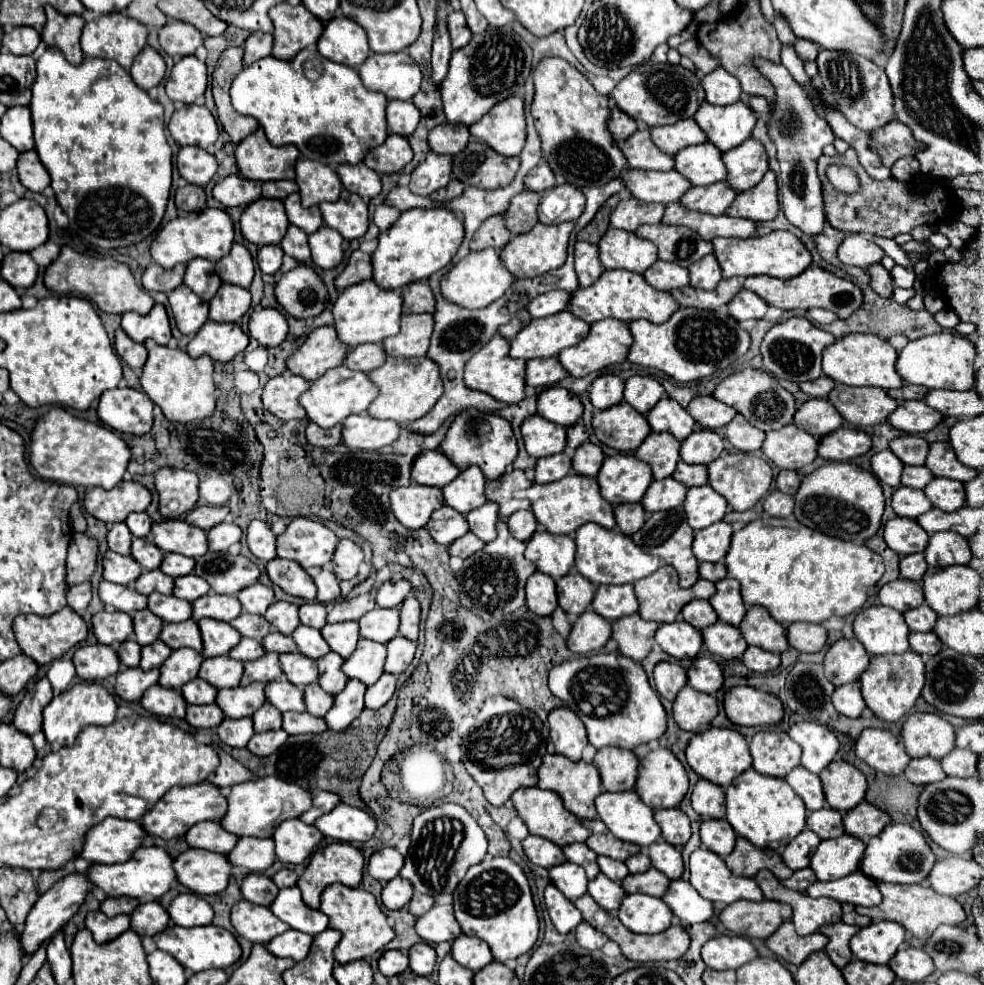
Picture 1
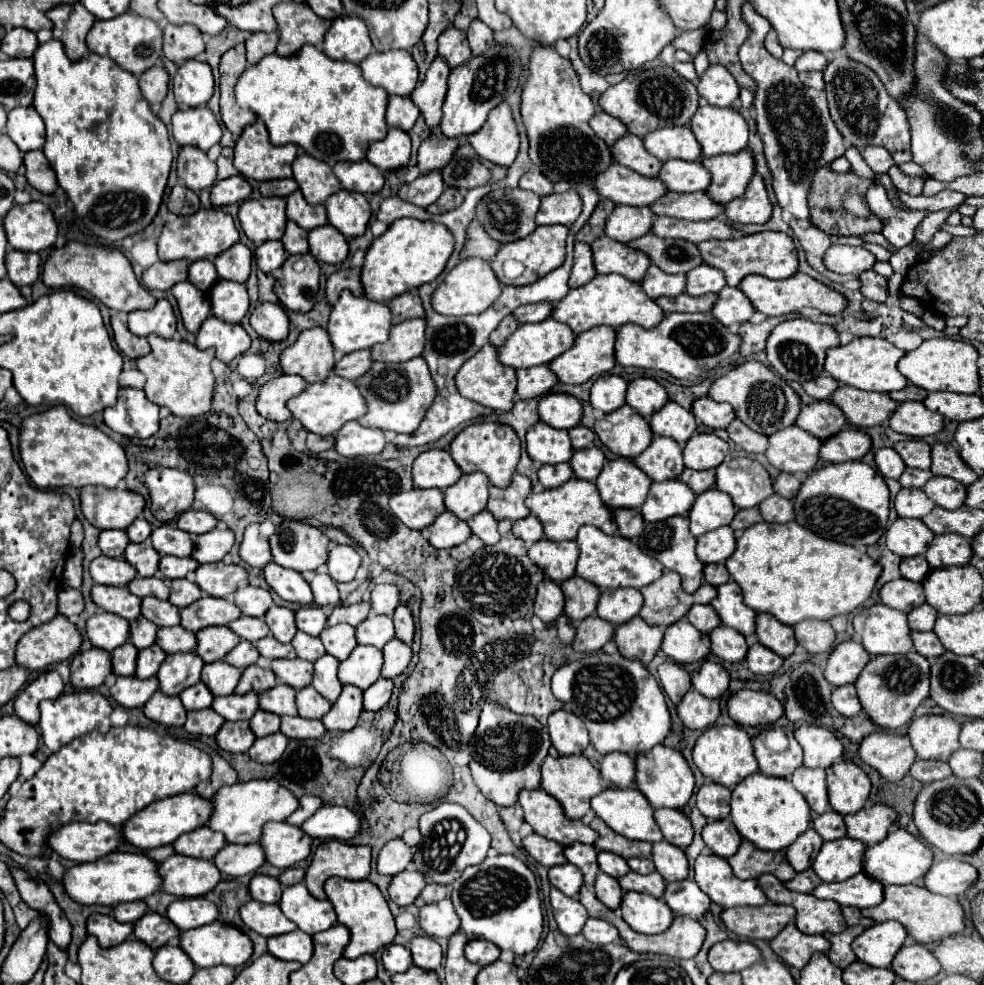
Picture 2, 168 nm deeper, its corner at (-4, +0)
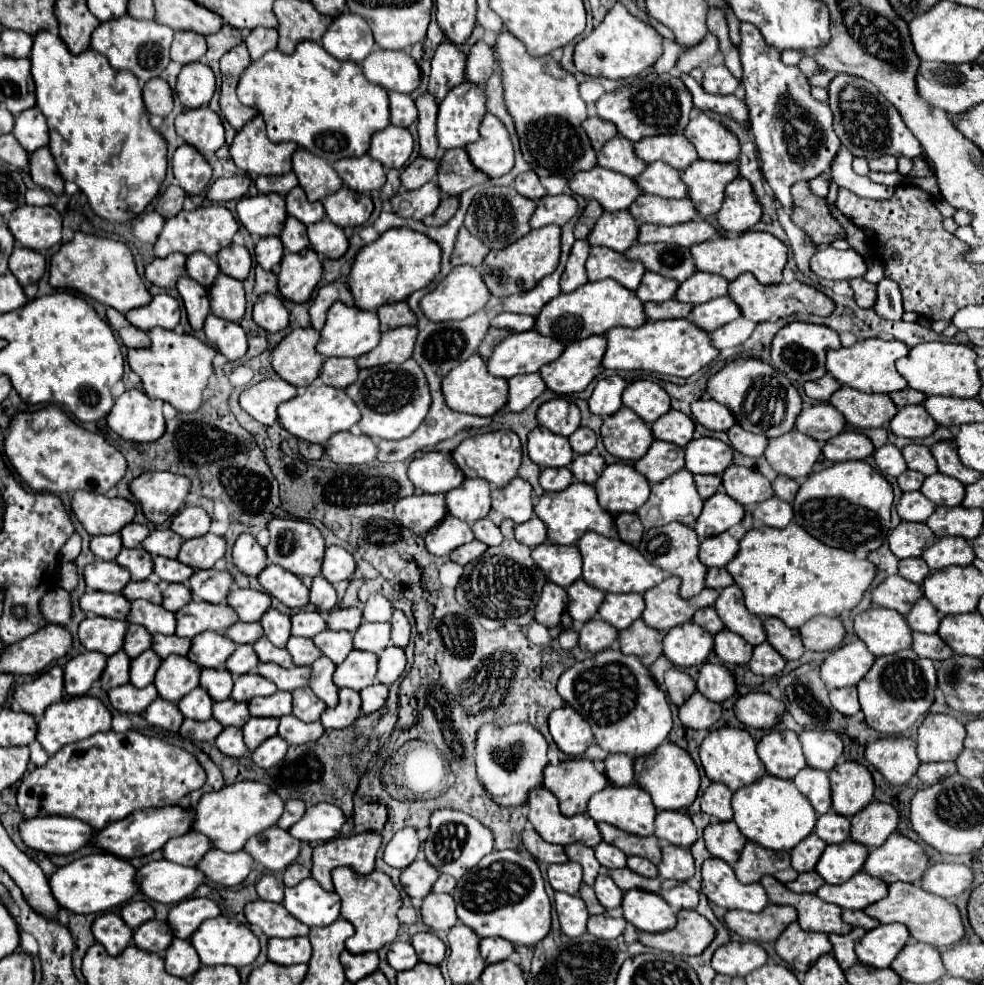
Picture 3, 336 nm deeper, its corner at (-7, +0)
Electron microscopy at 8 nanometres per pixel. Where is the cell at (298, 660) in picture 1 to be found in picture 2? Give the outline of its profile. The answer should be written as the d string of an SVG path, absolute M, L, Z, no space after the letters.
M272 660L270 662L270 670L276 674L276 678L280 678L284 684L292 686L294 690L300 690L304 686L308 686L312 682L312 662L308 660Z

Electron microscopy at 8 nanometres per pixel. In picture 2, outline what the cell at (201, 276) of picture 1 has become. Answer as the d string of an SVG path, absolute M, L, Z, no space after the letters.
M196 260L188 266L188 280L198 286L198 290L208 292L218 282L218 272L210 260Z

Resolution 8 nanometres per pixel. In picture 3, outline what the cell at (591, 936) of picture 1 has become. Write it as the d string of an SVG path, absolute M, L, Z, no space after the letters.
M591 916L589 918L589 924L587 924L587 930L589 934L593 934L595 938L603 938L603 940L613 940L613 938L619 938L625 930L625 920L617 920L611 916Z

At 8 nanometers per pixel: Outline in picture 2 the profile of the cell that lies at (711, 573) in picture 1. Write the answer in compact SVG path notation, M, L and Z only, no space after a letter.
M706 564L704 566L704 580L712 586L720 586L730 580L730 574L724 564Z

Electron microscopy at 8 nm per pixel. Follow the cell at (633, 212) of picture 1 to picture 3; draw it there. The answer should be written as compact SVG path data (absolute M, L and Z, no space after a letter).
M621 210L603 212L587 240L591 246L607 246L617 252L625 252L633 242L637 242L637 236L639 236L637 220L633 220L629 210Z

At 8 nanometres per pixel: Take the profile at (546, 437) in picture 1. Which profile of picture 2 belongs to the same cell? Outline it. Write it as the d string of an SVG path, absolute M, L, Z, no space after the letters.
M538 422L526 434L526 452L538 464L560 464L572 458L572 444L566 430Z

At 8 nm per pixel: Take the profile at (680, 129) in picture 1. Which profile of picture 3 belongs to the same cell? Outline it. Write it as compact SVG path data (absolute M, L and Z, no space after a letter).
M661 134L661 136L647 136L635 142L635 152L647 164L661 160L677 170L685 170L697 160L695 146L685 138L685 134Z

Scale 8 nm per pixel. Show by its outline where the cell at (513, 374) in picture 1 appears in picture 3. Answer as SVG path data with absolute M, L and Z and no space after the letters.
M473 354L471 358L461 362L457 368L453 368L443 378L441 386L443 386L445 400L453 410L461 410L467 414L477 414L477 416L493 416L497 410L501 410L505 406L505 402L509 398L507 396L509 394L507 380L489 374L487 362L479 354Z

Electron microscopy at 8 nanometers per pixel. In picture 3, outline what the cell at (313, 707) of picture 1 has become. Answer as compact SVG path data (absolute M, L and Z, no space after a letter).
M299 688L293 692L293 714L303 722L317 722L325 710L325 702L321 702L313 690Z

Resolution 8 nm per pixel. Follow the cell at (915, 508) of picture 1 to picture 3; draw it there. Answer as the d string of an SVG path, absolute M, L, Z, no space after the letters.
M919 490L917 492L905 492L897 504L897 512L901 520L909 522L925 522L935 510L935 504L925 498Z

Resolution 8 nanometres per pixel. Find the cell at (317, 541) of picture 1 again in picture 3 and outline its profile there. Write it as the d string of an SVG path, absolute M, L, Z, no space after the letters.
M273 518L269 522L269 532L271 532L271 542L265 548L265 552L271 564L279 564L297 576L317 576L321 572L325 538L311 522L297 518Z

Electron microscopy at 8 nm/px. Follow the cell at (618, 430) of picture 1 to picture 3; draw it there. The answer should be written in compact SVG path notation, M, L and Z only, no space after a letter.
M625 406L603 420L601 438L607 452L621 460L639 460L653 442L649 424Z

